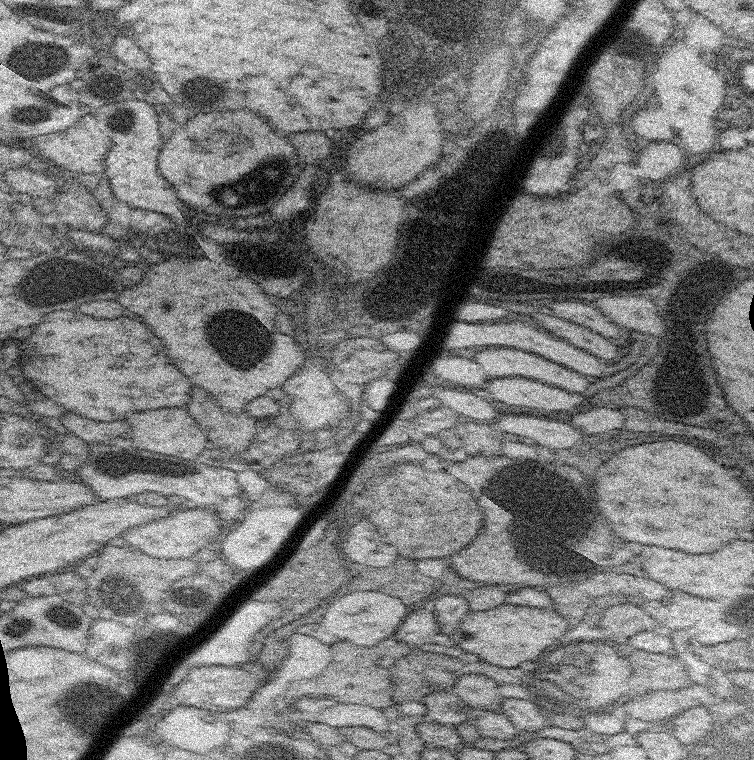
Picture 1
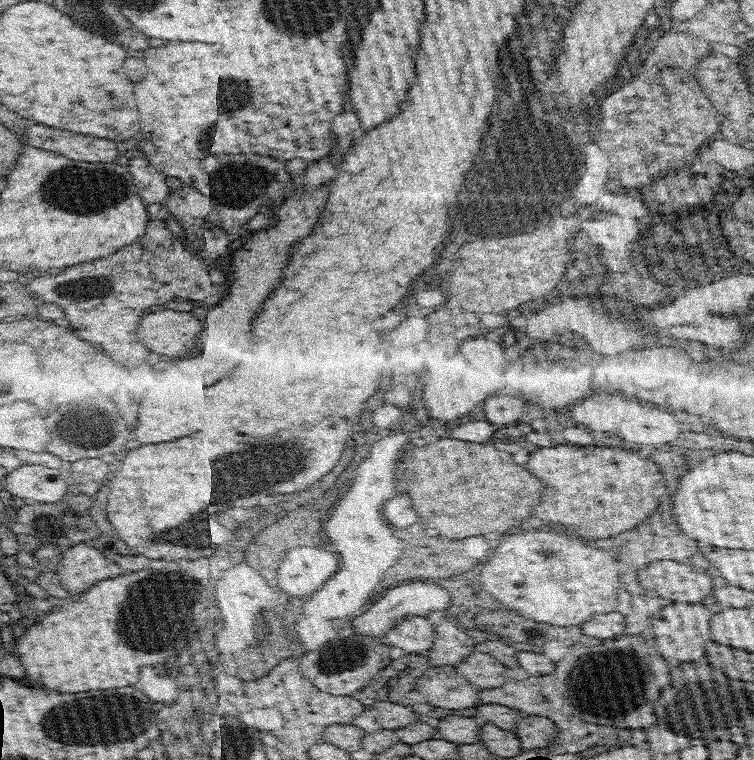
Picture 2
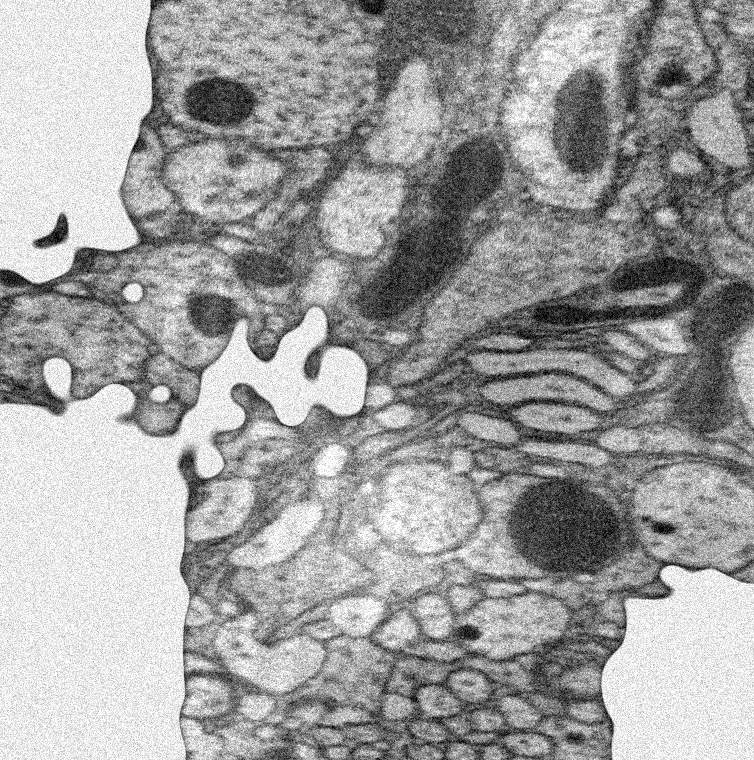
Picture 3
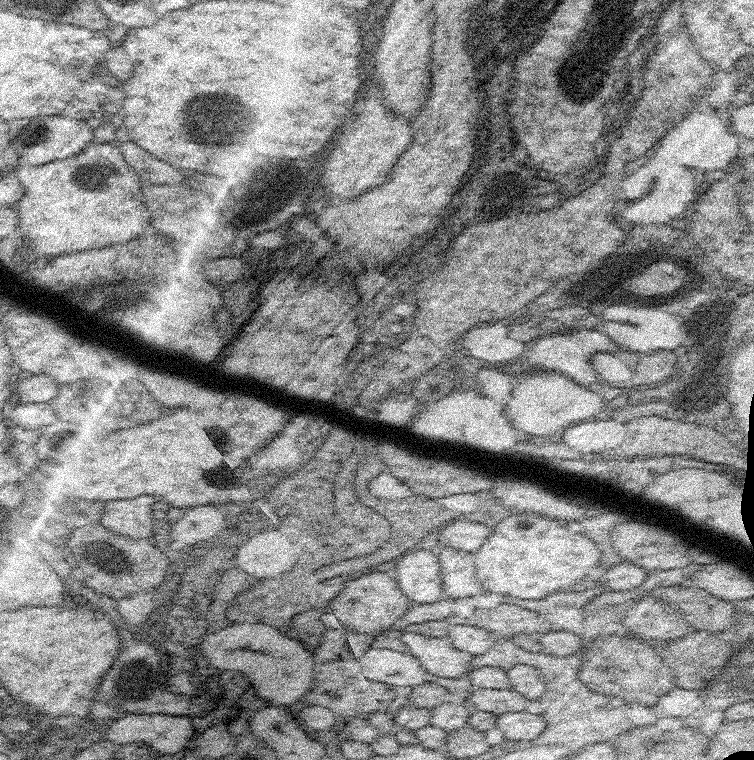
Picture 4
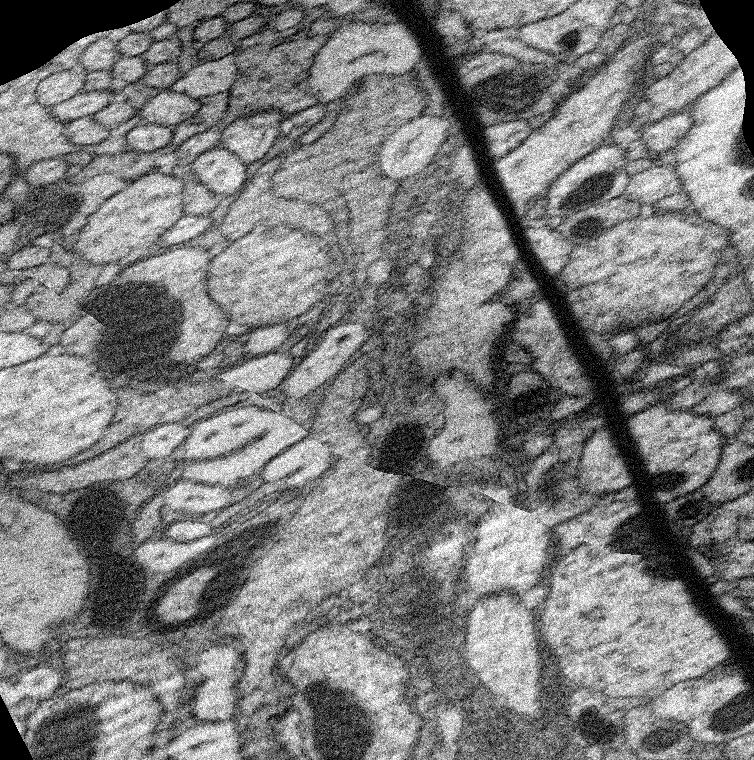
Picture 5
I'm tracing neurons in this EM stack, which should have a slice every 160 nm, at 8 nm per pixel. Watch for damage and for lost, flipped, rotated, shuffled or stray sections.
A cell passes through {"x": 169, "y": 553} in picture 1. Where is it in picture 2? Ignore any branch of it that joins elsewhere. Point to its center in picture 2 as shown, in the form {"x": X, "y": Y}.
{"x": 82, "y": 566}

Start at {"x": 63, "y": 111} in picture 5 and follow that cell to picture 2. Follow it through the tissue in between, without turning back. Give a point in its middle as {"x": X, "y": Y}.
{"x": 460, "y": 729}

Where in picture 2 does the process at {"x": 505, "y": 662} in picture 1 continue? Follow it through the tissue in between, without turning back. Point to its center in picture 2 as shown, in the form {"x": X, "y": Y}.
{"x": 549, "y": 577}

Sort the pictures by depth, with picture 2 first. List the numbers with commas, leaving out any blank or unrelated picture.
2, 4, 5, 3, 1

